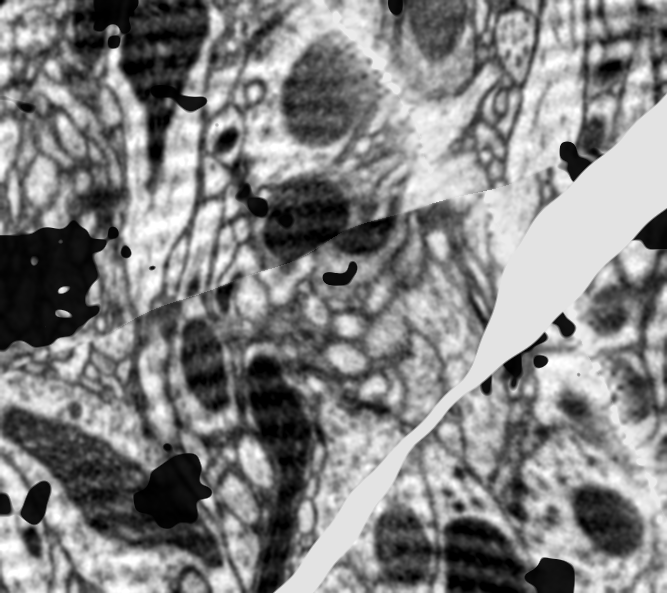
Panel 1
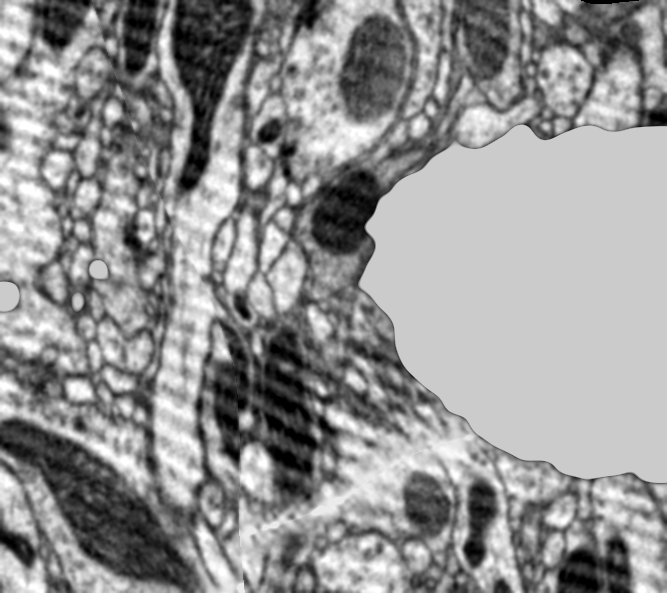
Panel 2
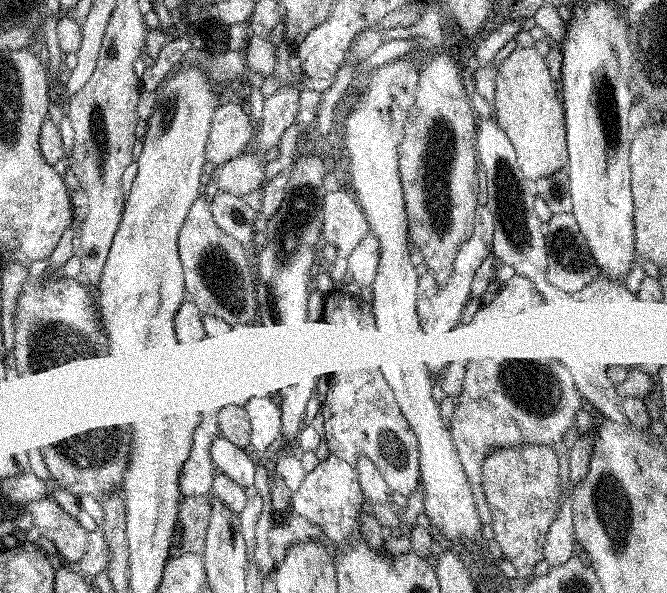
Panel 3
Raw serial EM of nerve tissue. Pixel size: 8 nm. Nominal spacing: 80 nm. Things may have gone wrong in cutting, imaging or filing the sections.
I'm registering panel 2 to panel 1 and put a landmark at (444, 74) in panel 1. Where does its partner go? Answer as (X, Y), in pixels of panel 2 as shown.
(488, 89)

